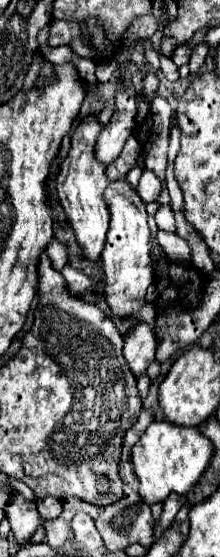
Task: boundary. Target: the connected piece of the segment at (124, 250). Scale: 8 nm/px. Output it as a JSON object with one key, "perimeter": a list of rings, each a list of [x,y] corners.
{"perimeter":[[[127,180],[109,182],[105,190],[105,202],[109,204],[111,224],[107,232],[107,242],[101,254],[103,268],[105,268],[105,302],[117,316],[129,316],[145,304],[147,286],[153,282],[153,260],[149,256],[149,224],[147,224],[147,210],[145,202],[139,198],[137,190],[131,188]]]}

